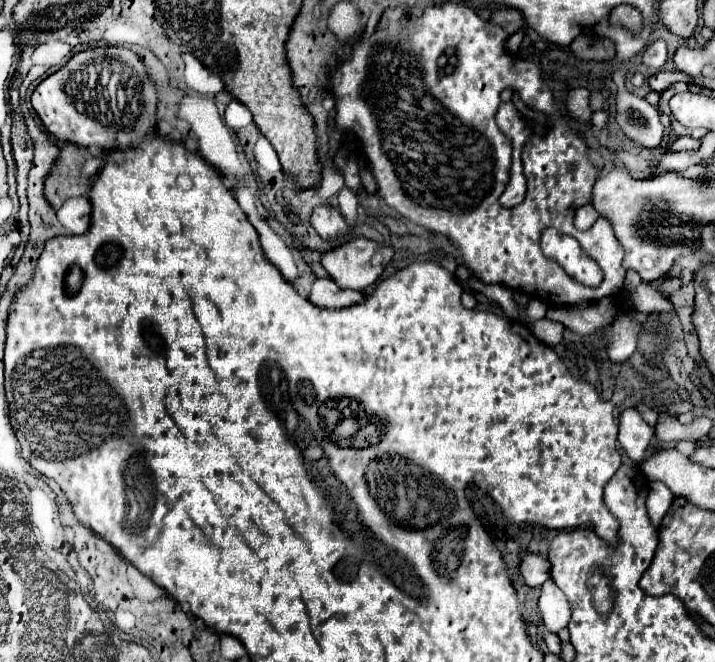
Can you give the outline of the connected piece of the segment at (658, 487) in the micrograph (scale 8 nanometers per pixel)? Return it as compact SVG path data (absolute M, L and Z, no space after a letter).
M651 482L651 490L649 490L649 498L647 498L647 512L655 526L659 526L661 518L669 510L673 498L675 498L673 492L663 482Z

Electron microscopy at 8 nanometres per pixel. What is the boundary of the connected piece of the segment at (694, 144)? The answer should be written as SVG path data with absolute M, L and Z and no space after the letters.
M679 136L679 138L671 144L671 150L673 150L673 152L679 152L679 150L695 150L695 148L699 148L699 140L689 138L689 136Z

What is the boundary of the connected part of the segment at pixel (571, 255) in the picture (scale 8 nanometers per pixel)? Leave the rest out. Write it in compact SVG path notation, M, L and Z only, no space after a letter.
M549 228L549 232L545 232L541 238L541 250L545 256L557 260L577 282L587 286L599 284L599 266L581 250L573 236Z

